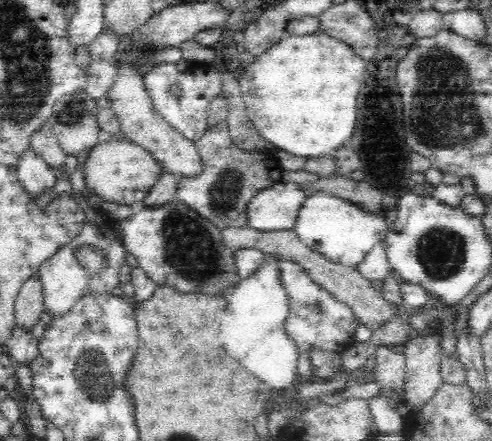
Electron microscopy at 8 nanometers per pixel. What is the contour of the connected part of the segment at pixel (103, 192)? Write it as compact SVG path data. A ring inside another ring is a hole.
M126 139L100 140L91 148L84 169L87 190L92 191L101 202L126 206L140 206L151 193L160 175L163 175L163 166L140 145Z

